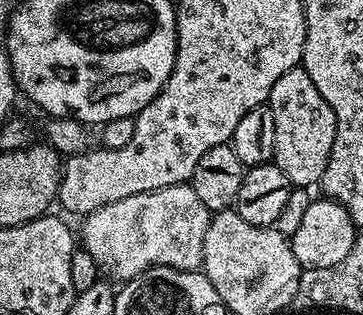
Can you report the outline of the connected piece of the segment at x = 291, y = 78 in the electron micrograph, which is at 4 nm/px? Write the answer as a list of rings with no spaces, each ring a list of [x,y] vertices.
[[[300,65],[287,69],[287,73],[275,81],[267,105],[275,120],[275,149],[271,162],[283,169],[293,187],[316,188],[323,177],[323,169],[327,169],[331,145],[335,145],[337,122],[331,105],[327,105],[323,93],[315,89],[315,81],[311,81]]]

